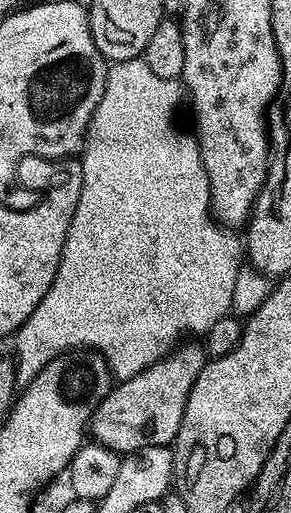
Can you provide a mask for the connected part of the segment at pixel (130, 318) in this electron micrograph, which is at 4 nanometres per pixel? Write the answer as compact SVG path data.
M133 57L127 61L113 62L106 70L106 82L104 83L104 95L92 115L90 125L86 128L86 140L80 150L82 157L82 170L80 176L80 199L76 203L76 215L72 215L72 223L68 227L68 235L64 239L64 251L60 255L58 274L52 279L52 287L48 287L48 295L40 299L36 311L28 315L28 319L18 328L16 340L18 340L18 361L16 360L16 381L19 386L29 385L32 379L36 379L38 372L46 366L53 357L58 357L67 351L77 351L83 347L93 349L105 357L110 364L111 374L115 378L125 379L144 371L154 361L161 361L164 351L175 348L189 333L204 335L216 319L227 316L231 312L230 304L233 303L237 312L249 315L264 303L264 299L270 294L271 282L265 276L242 277L238 281L238 268L244 265L244 241L238 237L233 228L227 227L216 220L210 203L210 180L206 174L206 168L202 162L202 152L198 146L198 140L193 132L186 133L177 124L171 129L158 129L158 79L148 63L141 57Z

